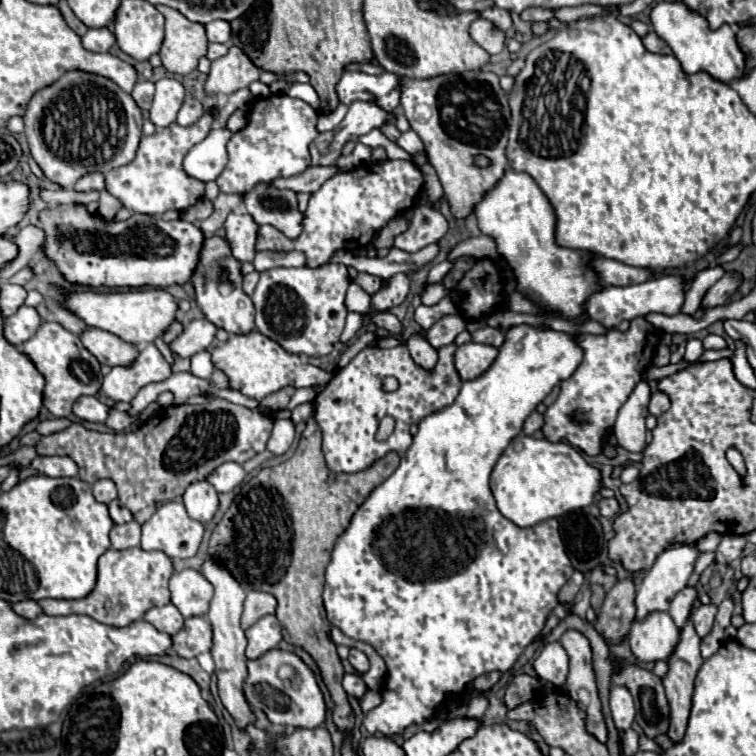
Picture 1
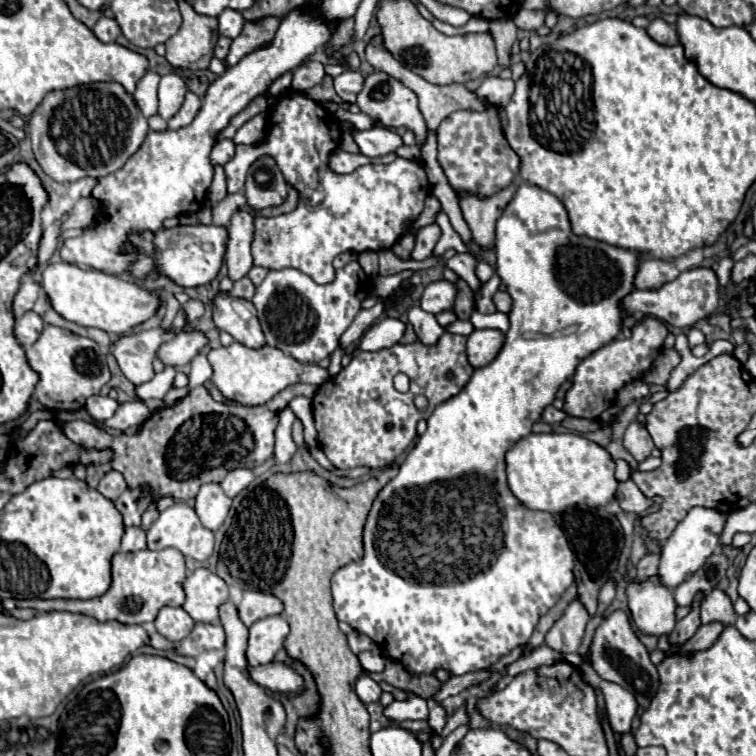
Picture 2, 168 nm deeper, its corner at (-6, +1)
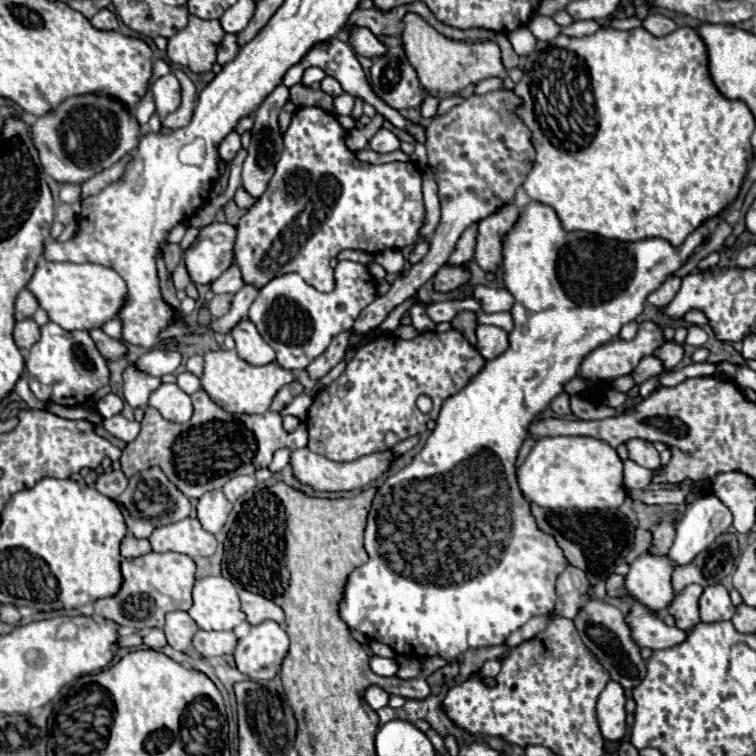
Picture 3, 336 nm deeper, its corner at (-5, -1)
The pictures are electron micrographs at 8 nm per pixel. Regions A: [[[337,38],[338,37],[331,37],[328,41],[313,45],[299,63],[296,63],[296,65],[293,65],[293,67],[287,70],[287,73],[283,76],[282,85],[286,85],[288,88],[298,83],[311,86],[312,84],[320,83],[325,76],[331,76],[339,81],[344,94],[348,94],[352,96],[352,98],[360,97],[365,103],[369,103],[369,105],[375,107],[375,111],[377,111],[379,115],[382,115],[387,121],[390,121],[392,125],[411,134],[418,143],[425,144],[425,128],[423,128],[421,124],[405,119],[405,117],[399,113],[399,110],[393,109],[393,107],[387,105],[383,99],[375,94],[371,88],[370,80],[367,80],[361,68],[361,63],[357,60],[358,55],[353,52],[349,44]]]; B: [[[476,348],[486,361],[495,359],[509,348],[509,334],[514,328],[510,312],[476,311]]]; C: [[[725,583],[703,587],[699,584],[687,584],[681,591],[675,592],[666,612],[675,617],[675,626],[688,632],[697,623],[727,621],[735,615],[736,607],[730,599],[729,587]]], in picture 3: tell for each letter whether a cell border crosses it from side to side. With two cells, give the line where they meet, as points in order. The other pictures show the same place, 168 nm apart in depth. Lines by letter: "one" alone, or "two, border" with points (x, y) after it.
A: two, border (326, 75), (318, 66), (309, 66), (302, 73), (302, 82)
B: two, border (478, 324), (494, 324), (507, 332)
C: two, border (704, 587), (698, 596), (697, 602), (700, 621)

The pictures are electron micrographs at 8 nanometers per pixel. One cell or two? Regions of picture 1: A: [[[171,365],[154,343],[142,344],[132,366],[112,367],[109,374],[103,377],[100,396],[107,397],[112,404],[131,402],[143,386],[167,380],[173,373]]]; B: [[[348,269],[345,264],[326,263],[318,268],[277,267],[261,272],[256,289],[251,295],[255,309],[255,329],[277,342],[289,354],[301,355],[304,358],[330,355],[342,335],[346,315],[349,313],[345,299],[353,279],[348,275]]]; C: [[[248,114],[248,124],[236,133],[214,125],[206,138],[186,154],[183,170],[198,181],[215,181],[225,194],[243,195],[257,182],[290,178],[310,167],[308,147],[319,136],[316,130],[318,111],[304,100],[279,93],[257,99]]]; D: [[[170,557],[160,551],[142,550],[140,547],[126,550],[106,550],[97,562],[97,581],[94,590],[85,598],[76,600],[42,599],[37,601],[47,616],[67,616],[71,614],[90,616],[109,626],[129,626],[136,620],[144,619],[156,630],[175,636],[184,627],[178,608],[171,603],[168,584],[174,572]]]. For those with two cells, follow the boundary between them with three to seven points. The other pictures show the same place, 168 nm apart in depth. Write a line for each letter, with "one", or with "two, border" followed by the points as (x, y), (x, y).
A: one
B: one
C: two, border (233, 133), (226, 143), (228, 160), (223, 170), (215, 178), (215, 181)
D: two, border (170, 603), (150, 607), (143, 614), (143, 618)

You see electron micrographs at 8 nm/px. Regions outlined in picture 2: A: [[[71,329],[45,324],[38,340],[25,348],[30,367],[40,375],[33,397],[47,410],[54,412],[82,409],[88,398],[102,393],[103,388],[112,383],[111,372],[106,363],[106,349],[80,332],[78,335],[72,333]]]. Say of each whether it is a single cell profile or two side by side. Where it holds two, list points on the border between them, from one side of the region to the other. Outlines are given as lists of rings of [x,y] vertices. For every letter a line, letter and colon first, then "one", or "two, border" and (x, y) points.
A: one

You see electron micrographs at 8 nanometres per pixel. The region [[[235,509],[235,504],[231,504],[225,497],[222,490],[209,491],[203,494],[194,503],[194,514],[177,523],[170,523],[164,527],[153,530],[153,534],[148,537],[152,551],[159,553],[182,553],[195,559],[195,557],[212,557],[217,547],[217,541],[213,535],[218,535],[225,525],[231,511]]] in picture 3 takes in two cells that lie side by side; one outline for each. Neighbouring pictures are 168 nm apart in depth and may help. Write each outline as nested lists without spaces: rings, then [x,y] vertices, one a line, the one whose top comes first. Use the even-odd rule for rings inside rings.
[[[222,490],[209,491],[194,503],[194,514],[205,531],[218,535],[235,504],[231,504]]]
[[[195,514],[164,527],[153,530],[148,537],[152,551],[182,553],[195,557],[212,557],[217,541],[212,533],[203,529]]]

